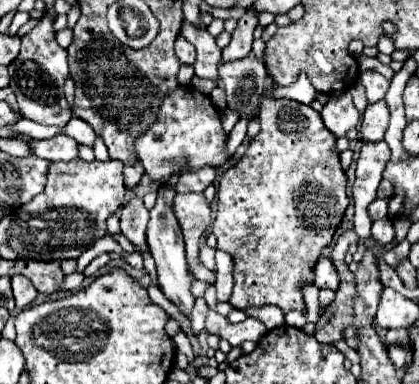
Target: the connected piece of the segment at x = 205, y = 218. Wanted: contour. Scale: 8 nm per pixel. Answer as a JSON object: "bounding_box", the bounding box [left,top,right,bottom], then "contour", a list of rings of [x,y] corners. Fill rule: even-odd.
{"bounding_box":[172,194,216,285],"contour":[[[176,194],[172,200],[172,210],[174,210],[174,216],[178,218],[182,234],[184,234],[186,260],[188,260],[190,272],[194,274],[194,278],[214,285],[216,277],[198,260],[200,236],[206,230],[206,226],[210,226],[210,222],[212,222],[210,204],[206,202],[204,194]]]}

